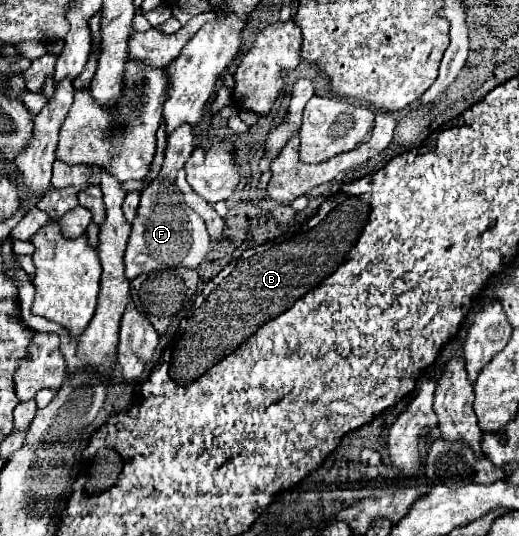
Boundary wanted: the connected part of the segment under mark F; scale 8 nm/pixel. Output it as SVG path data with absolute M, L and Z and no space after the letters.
M180 126L168 138L166 158L158 176L142 190L142 200L138 206L138 214L132 222L132 232L128 238L128 248L124 254L126 278L138 278L140 274L148 274L160 268L196 268L210 250L210 236L206 232L204 220L186 206L182 192L178 190L174 178L178 170L184 168L186 160L194 152L194 140L190 126Z

